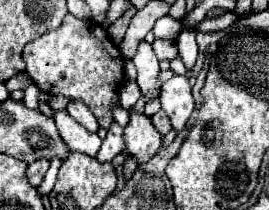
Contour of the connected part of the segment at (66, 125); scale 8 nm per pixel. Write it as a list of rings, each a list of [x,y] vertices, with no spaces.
[[[57,111],[53,119],[57,123],[57,129],[59,129],[61,137],[65,139],[65,145],[71,151],[79,151],[79,153],[85,153],[89,157],[97,155],[97,151],[101,147],[101,139],[99,139],[97,133],[89,133],[75,119],[71,119],[67,111]]]

